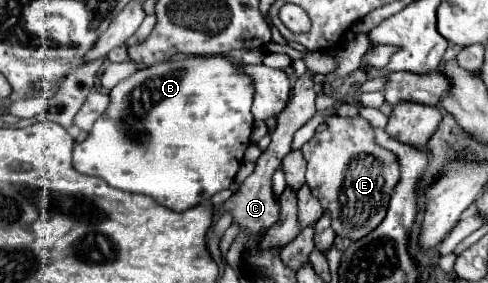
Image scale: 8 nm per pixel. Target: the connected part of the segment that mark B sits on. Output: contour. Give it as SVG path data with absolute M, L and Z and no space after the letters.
M213 57L213 59L185 59L185 61L175 61L175 63L159 63L159 65L151 65L151 67L143 67L137 73L133 73L131 77L119 81L111 93L111 103L105 109L103 117L99 117L93 125L93 129L89 131L87 139L75 145L73 151L73 165L77 171L87 173L87 175L95 175L105 179L111 187L121 189L121 191L129 191L129 193L143 193L153 197L159 205L165 205L167 209L173 211L187 211L195 205L199 205L201 201L211 199L217 191L229 189L235 173L239 169L239 161L243 161L245 149L249 147L249 137L253 131L253 115L251 115L251 103L253 103L253 83L247 75L243 75L239 71L239 65L223 59L223 57Z

